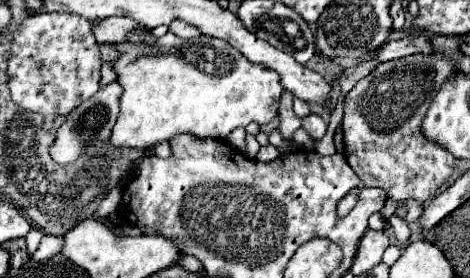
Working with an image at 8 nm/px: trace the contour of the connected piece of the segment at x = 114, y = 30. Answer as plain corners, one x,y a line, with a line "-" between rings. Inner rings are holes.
110,17
104,21
94,21
92,27
94,27
94,35
98,43
104,43
104,41
106,43
126,43
130,37
130,31
138,27
148,31
148,27
144,27
142,23
136,23
126,17

